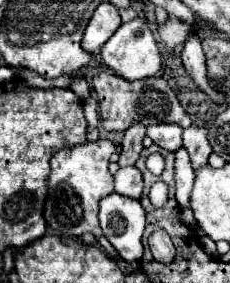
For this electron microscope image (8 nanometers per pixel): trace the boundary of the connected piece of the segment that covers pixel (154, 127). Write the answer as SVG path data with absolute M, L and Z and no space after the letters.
M157 122L147 126L147 136L165 150L177 150L181 146L181 134L183 134L183 128L179 124Z

